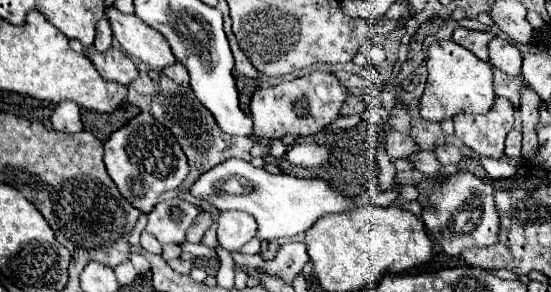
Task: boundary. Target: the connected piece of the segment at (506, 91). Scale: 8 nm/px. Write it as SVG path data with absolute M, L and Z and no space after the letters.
M492 69L492 71L494 71L494 91L496 91L496 95L510 99L518 107L522 77L512 77L512 75L506 75L498 69Z

